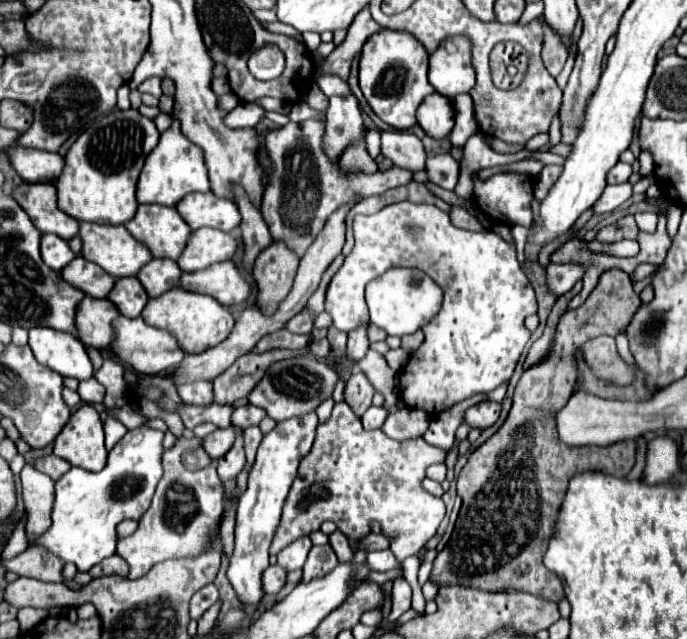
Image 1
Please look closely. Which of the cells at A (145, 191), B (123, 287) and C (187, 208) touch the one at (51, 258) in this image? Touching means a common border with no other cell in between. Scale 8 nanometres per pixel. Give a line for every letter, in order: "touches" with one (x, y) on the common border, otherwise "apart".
A: apart
B: apart
C: apart

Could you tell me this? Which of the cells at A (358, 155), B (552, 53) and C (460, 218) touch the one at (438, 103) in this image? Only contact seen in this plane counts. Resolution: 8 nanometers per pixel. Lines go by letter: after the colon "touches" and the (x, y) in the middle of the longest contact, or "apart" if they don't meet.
A: apart
B: apart
C: apart

